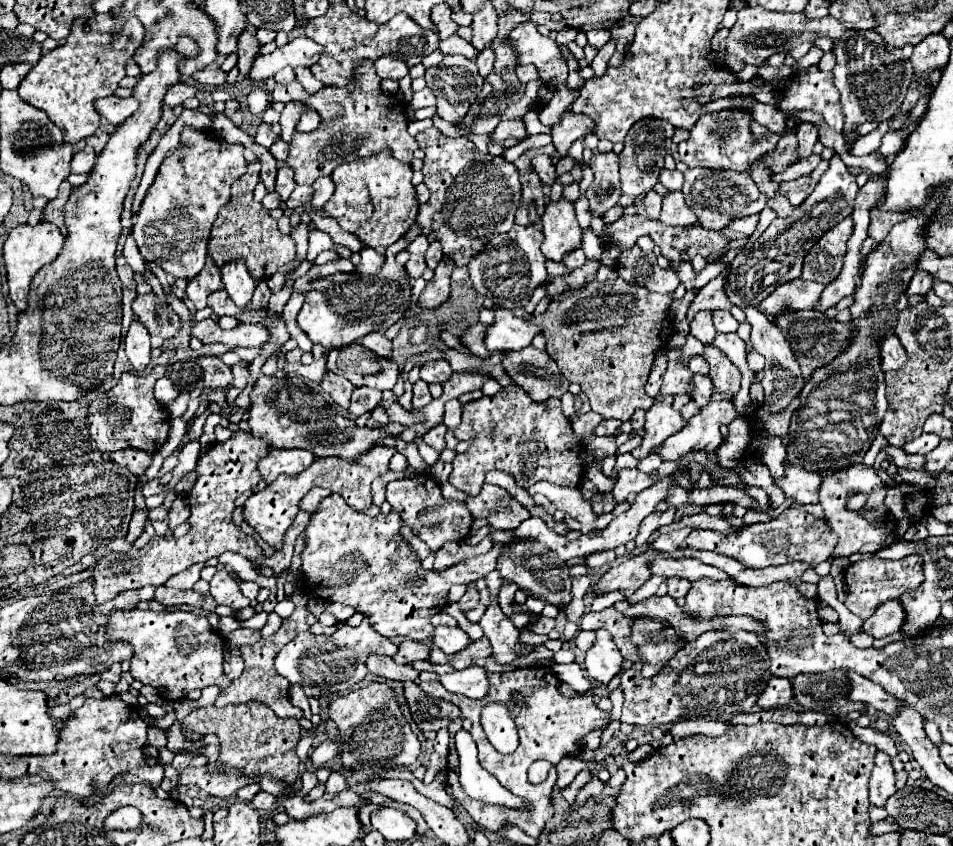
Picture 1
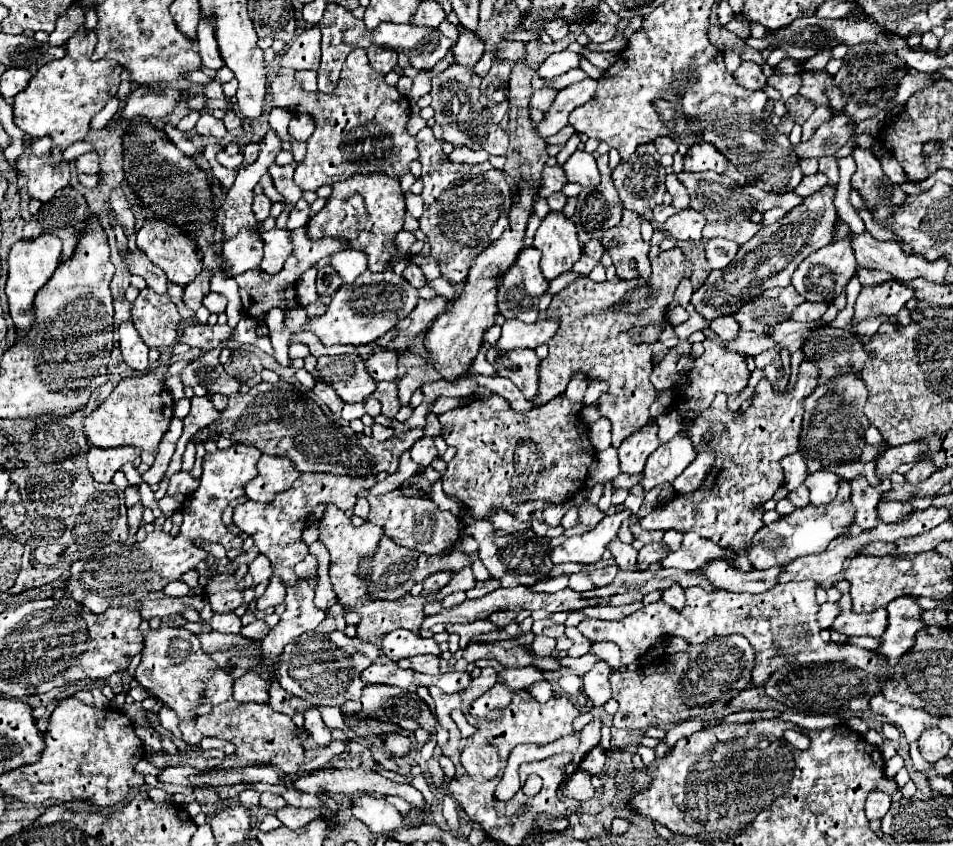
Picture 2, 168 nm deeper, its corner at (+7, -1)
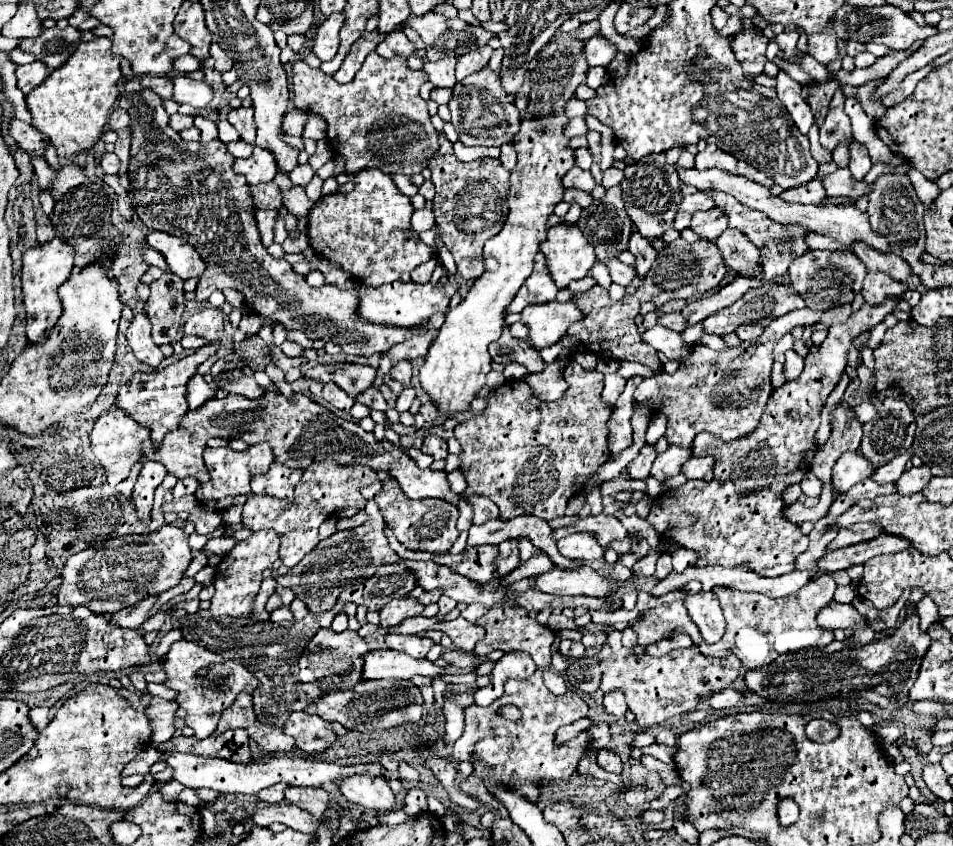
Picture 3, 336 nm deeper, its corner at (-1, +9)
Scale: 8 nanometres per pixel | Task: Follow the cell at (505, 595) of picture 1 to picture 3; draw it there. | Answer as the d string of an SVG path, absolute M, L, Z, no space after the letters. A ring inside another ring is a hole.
M505 603L505 605L489 609L483 617L477 619L477 625L483 625L483 629L485 629L485 639L481 643L477 643L477 647L473 651L479 657L483 657L483 655L487 655L487 653L491 653L495 649L501 649L505 653L509 653L509 651L525 651L525 653L529 653L533 657L533 661L535 661L535 665L539 669L549 669L549 665L551 665L551 643L555 641L555 633L549 627L539 625L537 621L529 619L525 609L521 609L521 607L513 605L513 603ZM541 647L543 647L543 651L533 651L533 649L541 649Z

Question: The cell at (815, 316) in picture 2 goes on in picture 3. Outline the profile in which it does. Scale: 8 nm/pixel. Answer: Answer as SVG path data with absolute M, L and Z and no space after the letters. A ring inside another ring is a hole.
M801 309L801 311L791 311L785 317L779 317L777 321L771 321L769 327L763 329L761 337L757 337L757 341L751 341L747 347L745 343L737 345L737 347L729 347L727 351L719 351L715 353L713 349L705 347L705 345L697 345L695 353L691 353L685 361L681 361L679 369L674 374L657 373L653 377L647 377L641 381L641 385L635 389L633 401L635 403L643 403L647 407L651 407L653 413L663 413L667 417L667 433L665 437L669 439L669 445L679 445L679 447L691 447L693 437L701 431L713 433L715 437L719 437L721 441L731 441L737 437L743 437L747 433L751 433L757 423L759 417L763 413L763 407L767 403L769 391L771 391L771 365L773 365L773 345L785 335L789 333L793 327L797 325L811 325L817 323L821 319L823 311L817 309Z

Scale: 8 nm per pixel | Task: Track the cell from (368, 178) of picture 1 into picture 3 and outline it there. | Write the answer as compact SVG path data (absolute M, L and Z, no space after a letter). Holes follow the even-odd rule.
M363 169L353 175L355 189L347 195L333 193L321 197L309 211L309 243L317 255L335 261L353 279L367 285L383 285L397 281L401 273L413 271L417 265L433 257L419 235L411 229L413 205L379 169Z

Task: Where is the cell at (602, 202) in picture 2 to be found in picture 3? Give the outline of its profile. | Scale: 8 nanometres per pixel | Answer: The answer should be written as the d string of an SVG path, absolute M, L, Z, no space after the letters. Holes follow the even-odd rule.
M609 187L603 199L597 199L589 209L583 209L577 225L595 247L597 259L617 257L617 253L625 251L631 235L631 221L625 213L621 187Z

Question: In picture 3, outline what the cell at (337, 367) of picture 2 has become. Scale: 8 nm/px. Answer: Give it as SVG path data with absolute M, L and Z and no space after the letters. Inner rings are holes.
M329 363L309 367L305 375L321 383L337 383L347 395L355 397L373 385L375 369L359 363Z

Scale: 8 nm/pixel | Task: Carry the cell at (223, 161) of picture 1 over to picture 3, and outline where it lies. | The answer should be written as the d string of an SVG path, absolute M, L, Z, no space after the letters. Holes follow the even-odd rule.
M151 231L147 235L147 243L165 257L169 269L181 279L199 277L205 271L205 261L201 259L201 255L187 241L181 241L181 237Z

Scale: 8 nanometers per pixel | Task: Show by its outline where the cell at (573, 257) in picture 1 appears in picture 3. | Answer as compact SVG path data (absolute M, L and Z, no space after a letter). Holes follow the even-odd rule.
M615 257L603 259L603 263L607 265L607 269L609 269L609 273L611 273L611 279L617 281L617 283L621 283L621 285L627 285L627 283L633 279L633 275L635 275L633 267L621 263L621 261L615 259Z

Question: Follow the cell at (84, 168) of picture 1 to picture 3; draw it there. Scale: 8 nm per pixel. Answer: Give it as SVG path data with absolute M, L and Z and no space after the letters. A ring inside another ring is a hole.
M103 153L101 155L101 169L105 171L105 173L109 173L109 175L117 175L117 171L119 171L119 159L117 159L117 155L115 153Z

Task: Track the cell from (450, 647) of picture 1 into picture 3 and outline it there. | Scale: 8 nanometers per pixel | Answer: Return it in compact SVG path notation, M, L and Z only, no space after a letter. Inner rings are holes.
M389 633L385 637L385 643L389 649L397 649L397 651L403 651L415 659L423 659L429 649L435 645L433 639L429 637L421 637L421 635L395 635L395 633Z

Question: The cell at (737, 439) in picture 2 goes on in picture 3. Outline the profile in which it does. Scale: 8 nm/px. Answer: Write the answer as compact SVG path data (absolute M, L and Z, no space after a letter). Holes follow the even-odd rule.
M893 297L893 301L883 301L881 305L863 305L859 311L853 311L845 323L831 325L829 335L819 345L819 349L805 357L805 367L803 367L803 373L799 375L799 379L793 383L781 385L779 389L775 389L769 395L769 401L761 415L761 421L755 427L755 431L751 431L749 435L729 441L729 443L723 443L721 439L713 437L711 433L706 431L698 433L693 441L693 449L705 449L705 451L713 453L713 457L715 457L713 479L711 481L687 481L685 485L663 493L659 499L653 501L647 521L665 539L673 539L673 541L685 545L687 549L697 551L699 553L697 565L701 565L701 567L705 567L705 565L723 565L723 567L747 565L753 573L757 573L761 577L779 577L779 575L793 571L793 563L795 563L797 555L801 555L807 549L809 539L807 539L807 535L801 533L799 525L787 521L785 517L781 517L781 521L777 521L777 513L783 513L781 509L785 505L781 499L781 493L785 491L785 487L799 483L809 471L809 465L811 465L815 449L817 449L813 443L813 435L821 421L821 409L825 405L827 395L835 389L835 385L847 365L847 355L849 355L849 349L853 347L853 341L859 335L871 331L875 325L879 325L885 319L885 315L889 315L899 305L901 299L903 297Z

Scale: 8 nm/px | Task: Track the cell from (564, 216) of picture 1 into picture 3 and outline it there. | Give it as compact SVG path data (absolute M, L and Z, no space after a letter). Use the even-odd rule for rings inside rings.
M561 221L559 225L549 227L549 229L547 229L547 239L541 243L541 251L543 251L545 257L547 257L549 271L551 271L553 281L555 281L555 285L557 285L559 289L565 289L573 279L583 279L583 277L587 275L587 271L593 267L593 263L597 261L593 247L591 247L589 241L583 237L583 233L581 233L581 229L577 227L577 223L569 225L569 223Z

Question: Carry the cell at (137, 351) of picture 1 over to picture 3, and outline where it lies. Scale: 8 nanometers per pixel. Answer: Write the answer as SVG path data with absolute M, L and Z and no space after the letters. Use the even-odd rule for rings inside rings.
M137 313L127 329L127 341L135 353L135 357L151 367L157 367L163 361L163 353L157 343L151 339L151 323L145 313Z

